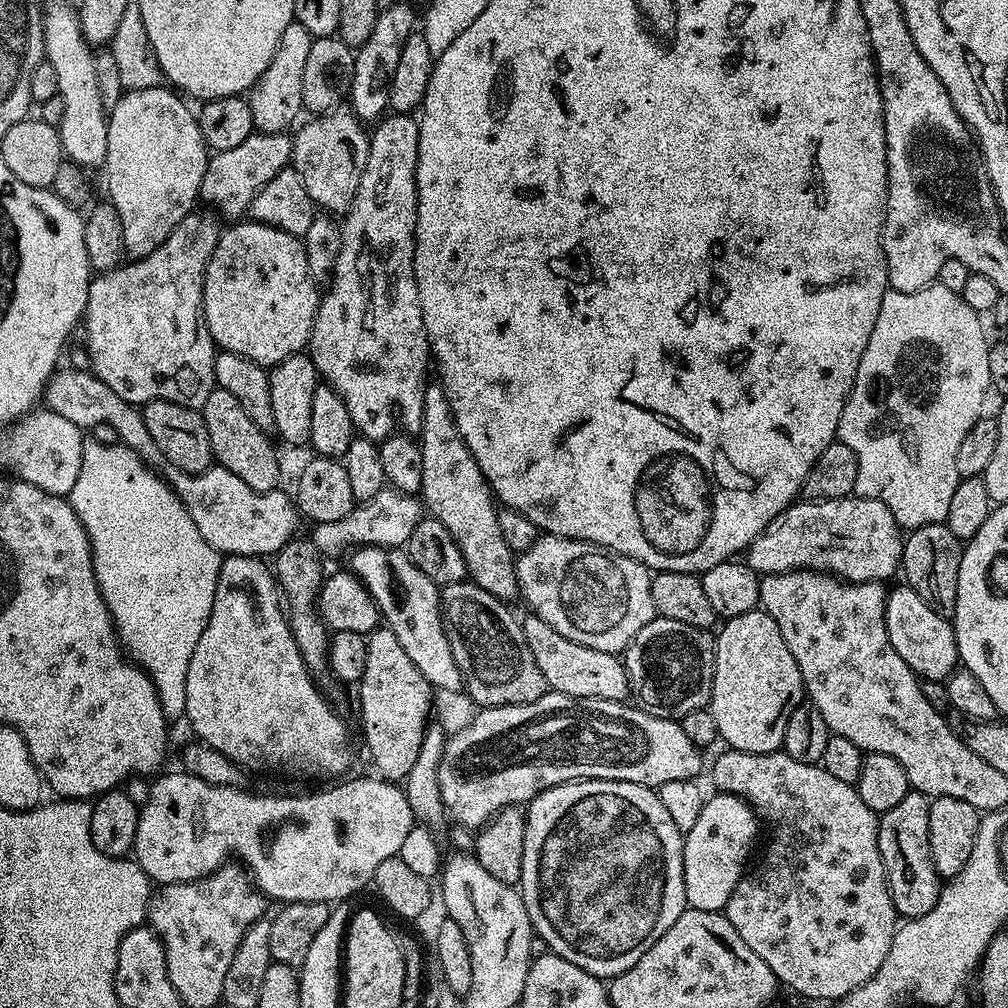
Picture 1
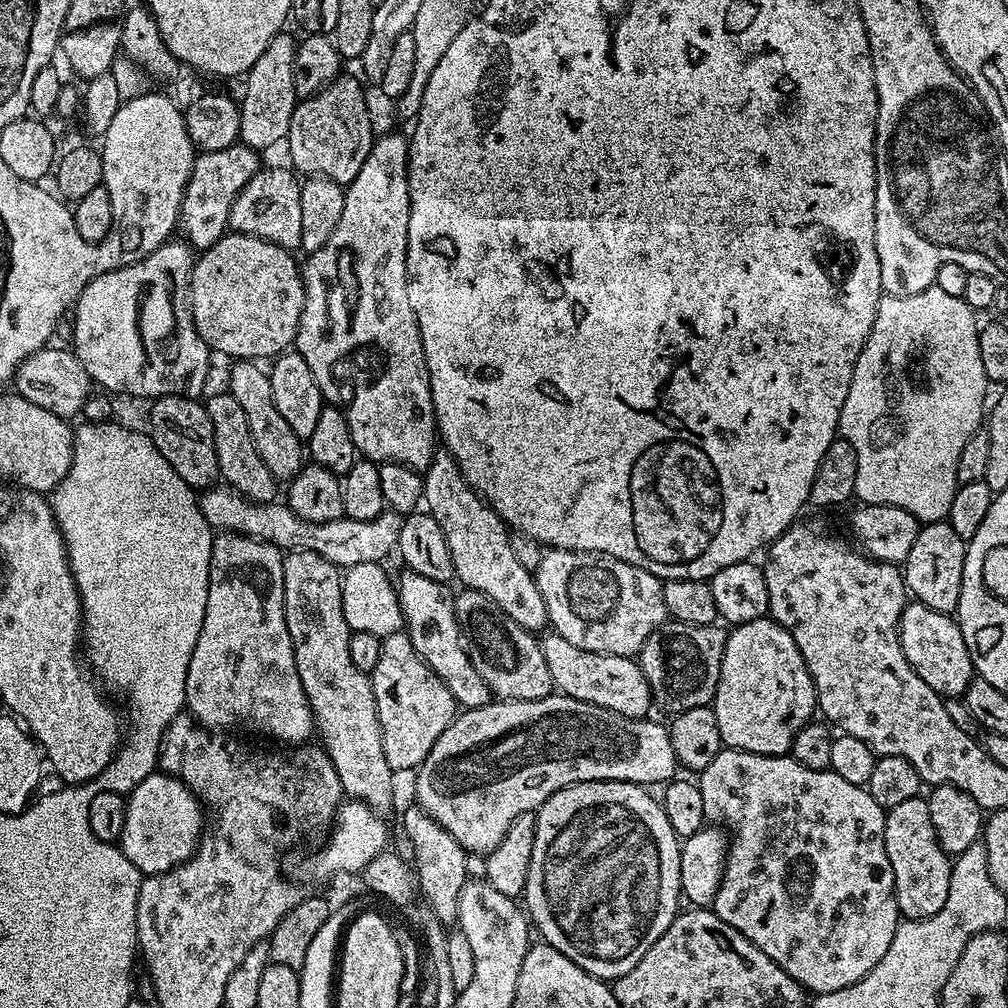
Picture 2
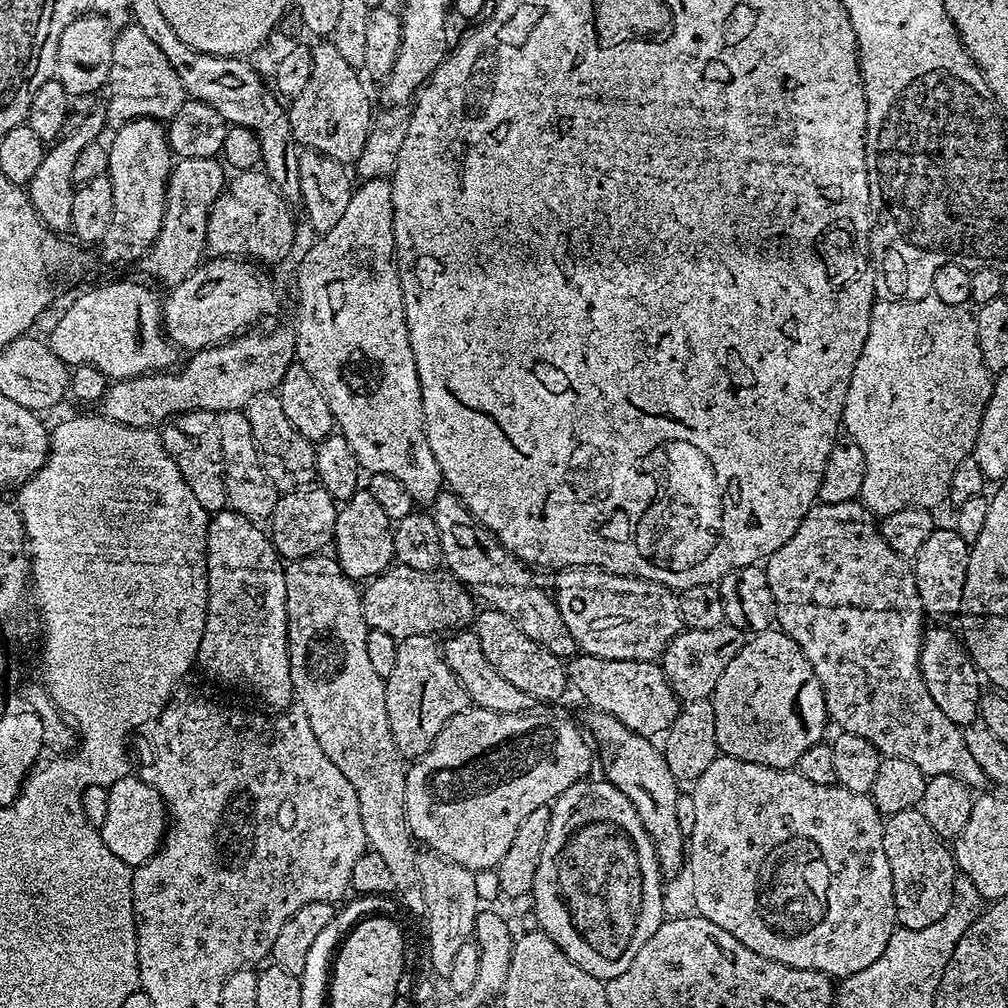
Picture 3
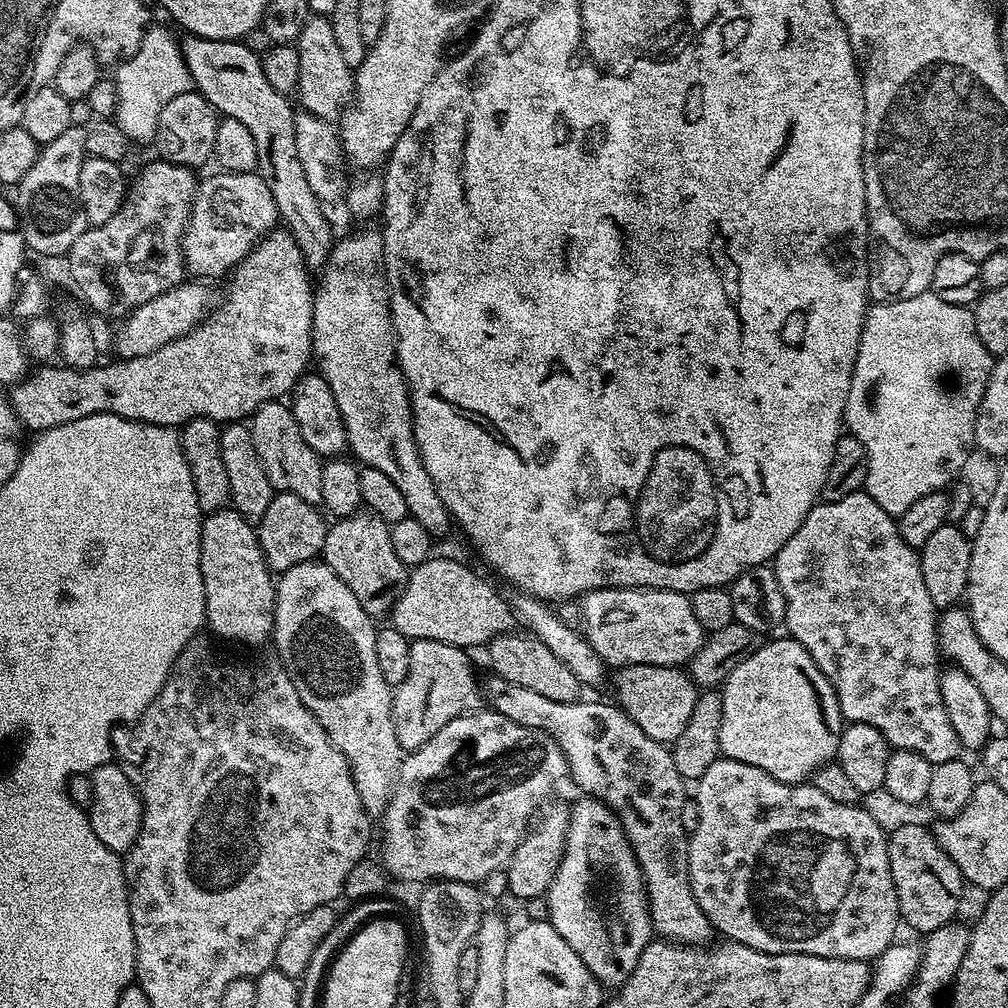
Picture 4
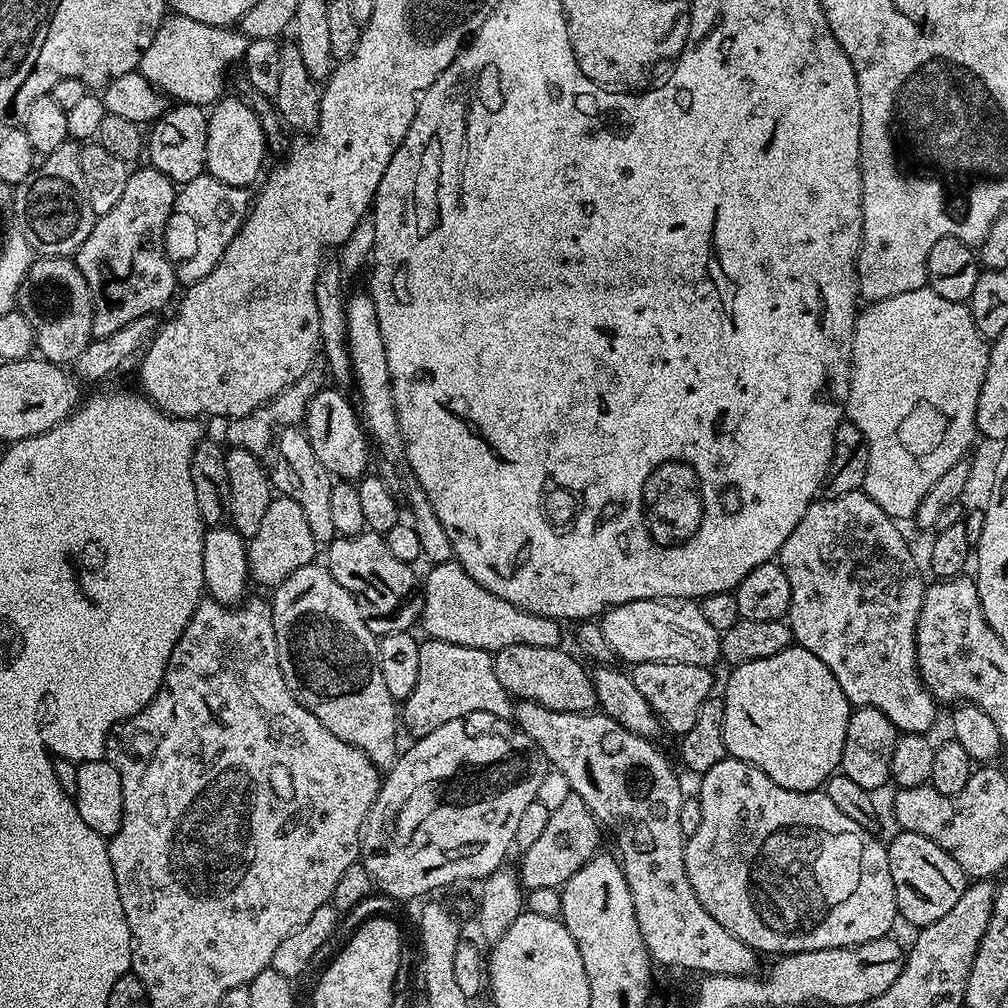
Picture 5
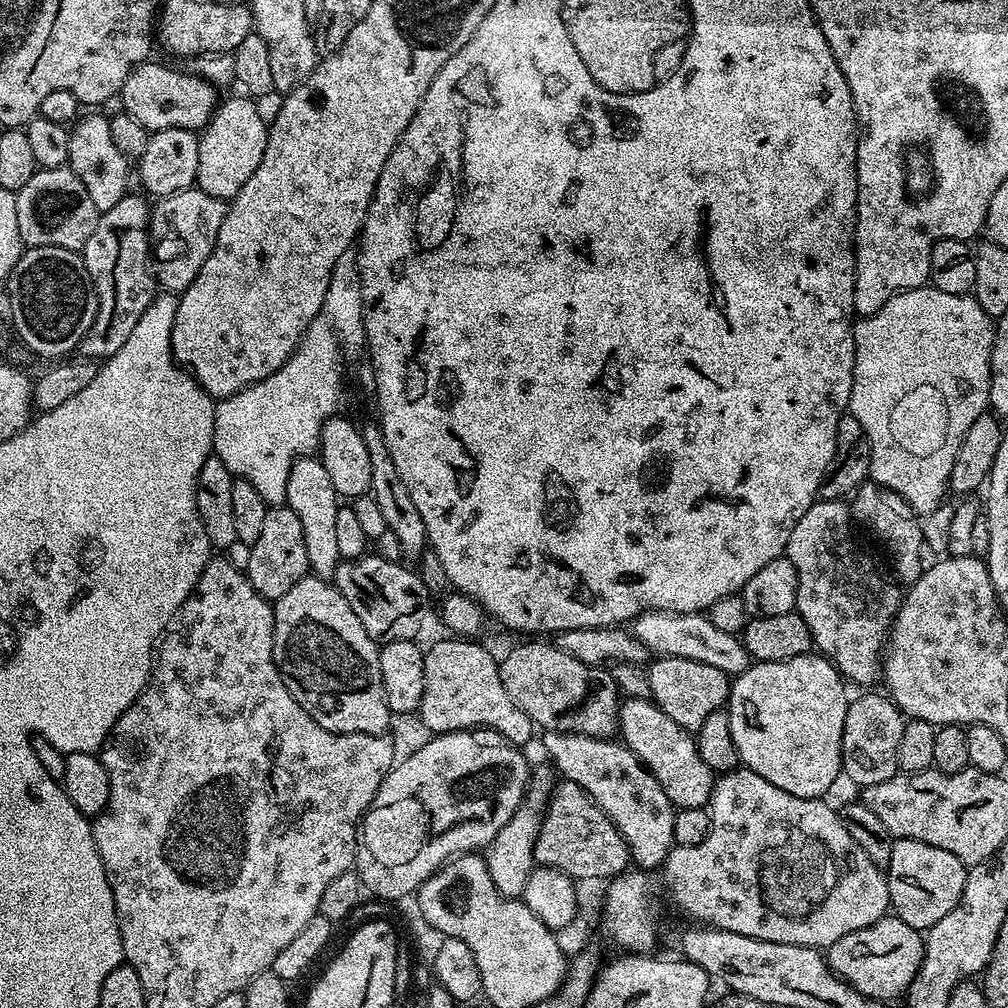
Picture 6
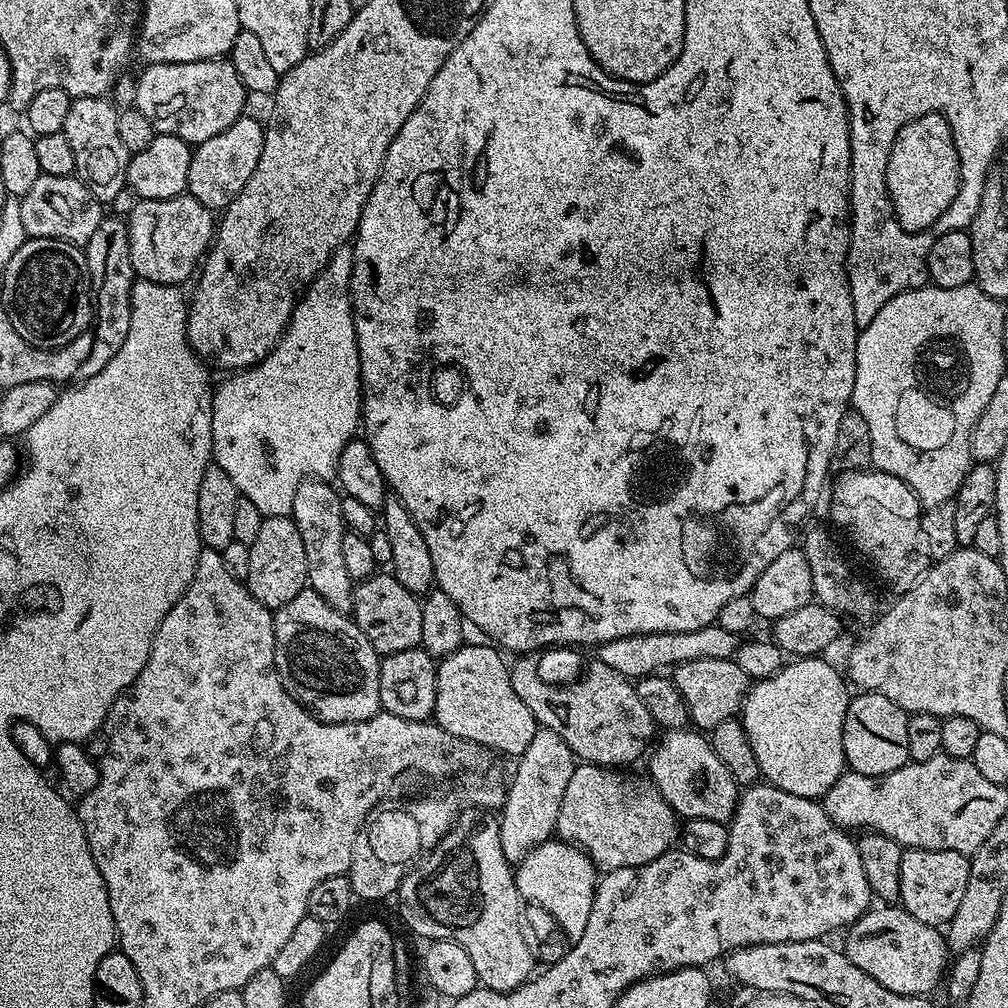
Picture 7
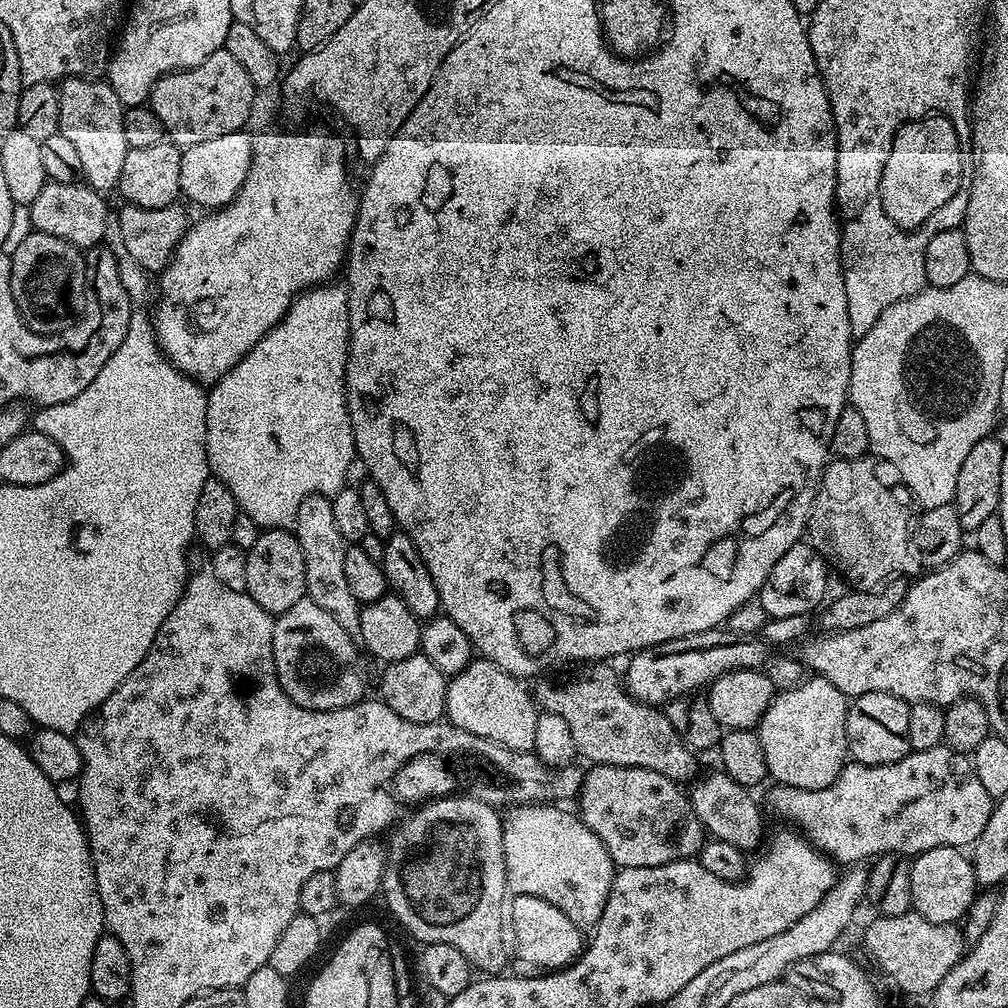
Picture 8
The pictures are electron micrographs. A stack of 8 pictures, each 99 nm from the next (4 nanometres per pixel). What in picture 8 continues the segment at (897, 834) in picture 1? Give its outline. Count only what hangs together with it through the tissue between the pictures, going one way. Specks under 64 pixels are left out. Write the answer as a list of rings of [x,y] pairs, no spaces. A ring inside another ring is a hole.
[[[938,846],[934,850],[926,850],[911,861],[911,866],[910,894],[912,895],[912,907],[919,916],[926,918],[926,922],[934,922],[935,924],[956,924],[967,917],[968,909],[978,895],[978,885],[972,869],[972,861],[961,849]]]

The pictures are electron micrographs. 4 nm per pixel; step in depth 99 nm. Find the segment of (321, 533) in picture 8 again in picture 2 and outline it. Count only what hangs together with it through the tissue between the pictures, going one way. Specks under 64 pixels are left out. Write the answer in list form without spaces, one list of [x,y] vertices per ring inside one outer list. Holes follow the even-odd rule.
[[[236,360],[233,365],[228,372],[226,388],[246,414],[246,422],[250,426],[254,446],[258,450],[262,462],[266,462],[266,470],[270,470],[270,474],[276,477],[277,481],[291,481],[292,477],[297,476],[306,463],[305,445],[298,438],[298,434],[294,434],[294,430],[290,430],[286,418],[282,418],[282,414],[278,414],[278,406],[274,406],[274,393],[270,390],[268,372],[260,369],[261,365],[251,360]]]

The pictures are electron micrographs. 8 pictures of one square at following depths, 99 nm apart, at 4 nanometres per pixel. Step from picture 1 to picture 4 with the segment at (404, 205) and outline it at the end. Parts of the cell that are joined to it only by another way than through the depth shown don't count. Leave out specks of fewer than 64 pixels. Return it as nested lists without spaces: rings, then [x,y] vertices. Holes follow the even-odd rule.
[[[372,226],[361,227],[364,228],[361,232],[352,232],[349,236],[342,237],[341,240],[339,237],[339,239],[333,243],[330,258],[324,264],[323,268],[319,269],[318,276],[320,276],[320,281],[318,279],[315,281],[312,294],[312,354],[314,364],[320,375],[326,378],[326,382],[334,394],[334,402],[338,402],[338,410],[342,414],[342,422],[348,435],[348,448],[350,452],[353,452],[351,455],[355,457],[361,465],[373,468],[374,470],[382,470],[382,474],[389,476],[390,479],[394,481],[394,486],[398,486],[398,490],[402,490],[402,495],[406,498],[408,515],[413,516],[418,522],[422,522],[422,526],[426,528],[432,537],[440,538],[440,535],[447,530],[448,524],[450,528],[450,517],[446,506],[442,502],[442,498],[438,498],[438,490],[434,486],[434,482],[430,482],[430,474],[426,474],[426,466],[422,466],[422,458],[420,457],[420,451],[414,438],[414,430],[412,429],[412,403],[408,397],[408,383],[404,380],[400,363],[396,360],[396,332],[392,328],[392,314],[388,311],[388,289],[384,282],[384,269],[382,267],[384,263],[384,237],[379,227],[368,227]]]

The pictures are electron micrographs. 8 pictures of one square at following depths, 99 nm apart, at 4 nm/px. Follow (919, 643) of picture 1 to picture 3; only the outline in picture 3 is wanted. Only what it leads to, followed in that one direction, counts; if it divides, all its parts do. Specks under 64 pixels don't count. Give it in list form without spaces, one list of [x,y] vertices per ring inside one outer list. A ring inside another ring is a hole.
[[[925,627],[920,637],[920,669],[930,690],[930,698],[938,705],[938,710],[950,718],[950,722],[961,726],[977,723],[980,714],[982,673],[972,661],[972,656],[965,648],[963,639],[948,628]]]

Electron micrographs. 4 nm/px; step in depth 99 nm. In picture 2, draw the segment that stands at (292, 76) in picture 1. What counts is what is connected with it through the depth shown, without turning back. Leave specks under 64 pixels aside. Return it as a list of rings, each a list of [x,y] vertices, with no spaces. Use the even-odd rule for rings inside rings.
[[[280,31],[262,50],[258,62],[246,73],[248,85],[244,88],[244,100],[240,105],[240,138],[239,143],[248,148],[265,150],[283,141],[290,130],[290,118],[294,114],[298,97],[294,90],[294,54],[296,53],[297,37],[287,36],[287,31]]]

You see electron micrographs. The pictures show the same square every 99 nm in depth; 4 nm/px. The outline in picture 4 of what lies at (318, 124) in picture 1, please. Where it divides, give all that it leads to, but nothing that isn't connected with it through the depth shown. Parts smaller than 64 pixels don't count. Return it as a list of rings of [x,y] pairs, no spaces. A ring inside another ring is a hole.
[[[309,15],[307,22],[302,26],[299,38],[294,43],[298,50],[298,82],[295,95],[300,96],[299,107],[322,120],[335,121],[343,113],[349,101],[353,99],[354,70],[350,66],[346,66],[346,62],[342,58],[338,41],[334,39],[331,19],[327,15]]]

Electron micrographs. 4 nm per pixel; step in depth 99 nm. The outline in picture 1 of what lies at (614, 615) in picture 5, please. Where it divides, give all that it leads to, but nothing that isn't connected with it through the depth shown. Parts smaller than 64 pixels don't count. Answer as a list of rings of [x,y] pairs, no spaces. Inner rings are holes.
[[[541,535],[516,556],[519,595],[535,615],[541,616],[558,634],[594,650],[623,653],[628,643],[658,613],[650,594],[652,576],[643,564],[617,552],[601,550],[585,540]]]

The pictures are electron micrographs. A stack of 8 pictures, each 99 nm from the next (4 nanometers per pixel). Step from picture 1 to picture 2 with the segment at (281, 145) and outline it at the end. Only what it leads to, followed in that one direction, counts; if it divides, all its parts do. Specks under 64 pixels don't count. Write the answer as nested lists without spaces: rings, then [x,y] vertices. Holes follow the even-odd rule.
[[[239,142],[231,144],[226,150],[214,150],[213,152],[200,152],[195,157],[193,168],[190,170],[189,181],[186,182],[184,197],[181,200],[180,216],[178,223],[178,232],[184,236],[193,249],[203,250],[214,246],[214,242],[218,242],[229,231],[228,218],[230,210],[234,204],[234,198],[238,196],[242,190],[242,186],[246,186],[246,182],[250,182],[250,178],[254,178],[254,174],[260,171],[262,161],[260,161],[261,153],[254,148],[248,148],[245,144]]]

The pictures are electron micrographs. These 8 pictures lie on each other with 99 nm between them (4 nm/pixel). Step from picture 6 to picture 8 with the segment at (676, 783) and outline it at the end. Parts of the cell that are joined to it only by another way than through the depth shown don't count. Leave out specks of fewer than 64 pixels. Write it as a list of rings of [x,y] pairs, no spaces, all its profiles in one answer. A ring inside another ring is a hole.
[[[722,770],[715,771],[709,776],[702,777],[703,775],[701,775],[691,785],[693,788],[692,792],[690,788],[690,799],[694,814],[698,814],[705,833],[711,839],[730,842],[730,846],[738,846],[741,852],[751,853],[751,848],[756,850],[761,847],[762,837],[765,835],[764,820],[760,817],[760,808],[756,805],[755,798],[752,797],[755,795],[738,782],[734,782],[734,778],[730,778]]]

